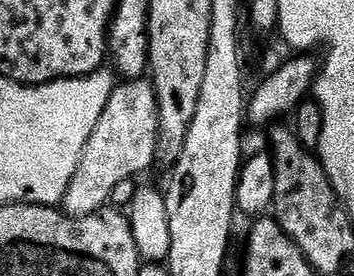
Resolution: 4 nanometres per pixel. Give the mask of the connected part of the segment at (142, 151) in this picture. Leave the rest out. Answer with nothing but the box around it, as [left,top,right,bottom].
[62,80,158,218]

